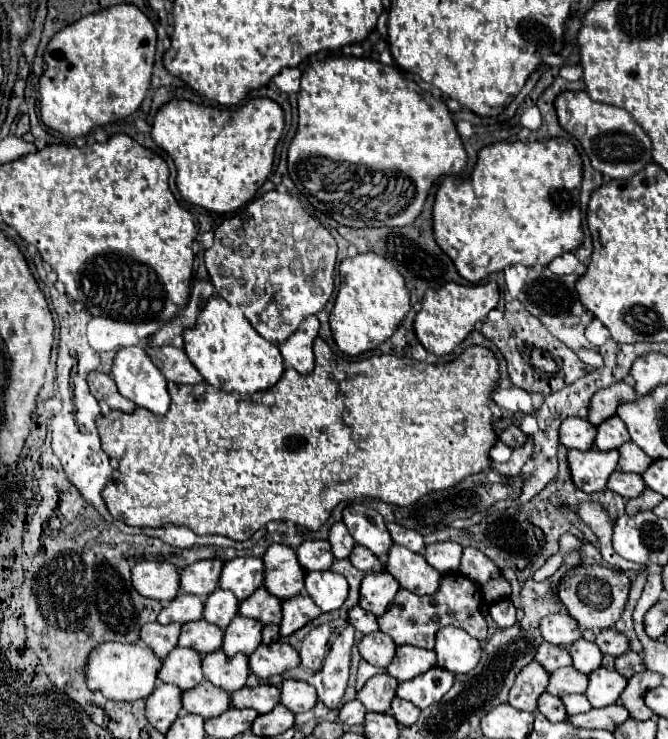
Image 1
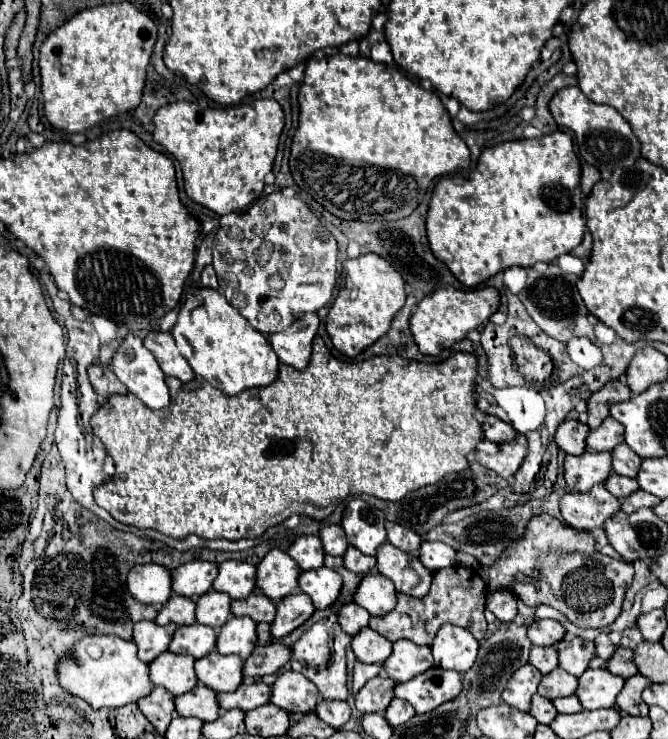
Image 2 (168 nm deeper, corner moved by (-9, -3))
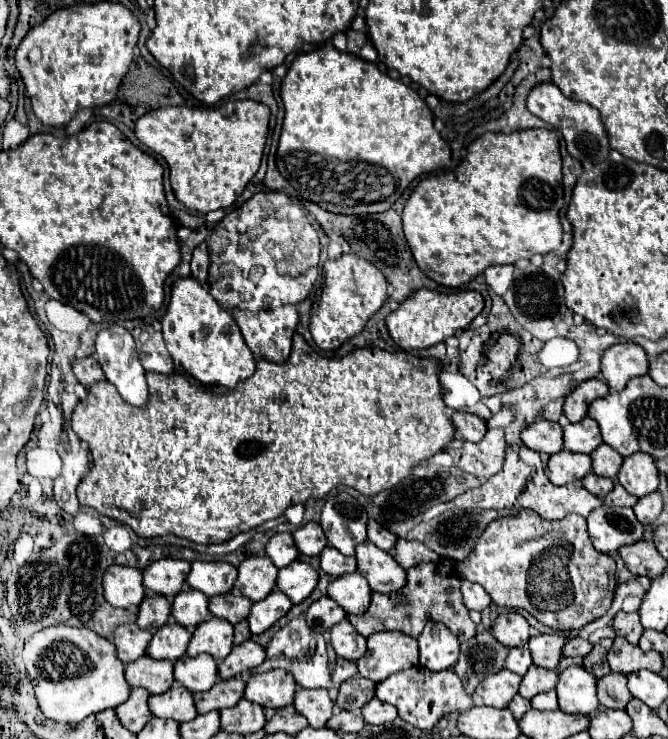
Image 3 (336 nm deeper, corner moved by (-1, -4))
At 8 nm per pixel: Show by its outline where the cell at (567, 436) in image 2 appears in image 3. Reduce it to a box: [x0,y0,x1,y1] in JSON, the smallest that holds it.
[520,420,562,454]

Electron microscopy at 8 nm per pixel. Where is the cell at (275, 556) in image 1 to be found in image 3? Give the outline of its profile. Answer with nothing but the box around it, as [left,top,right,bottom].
[234,556,278,602]

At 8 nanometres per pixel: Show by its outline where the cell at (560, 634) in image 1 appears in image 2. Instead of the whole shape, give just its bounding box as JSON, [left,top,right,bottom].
[528,619,566,645]

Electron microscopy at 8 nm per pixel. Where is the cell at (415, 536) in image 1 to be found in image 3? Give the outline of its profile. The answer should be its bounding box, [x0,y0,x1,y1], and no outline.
[368,520,396,550]

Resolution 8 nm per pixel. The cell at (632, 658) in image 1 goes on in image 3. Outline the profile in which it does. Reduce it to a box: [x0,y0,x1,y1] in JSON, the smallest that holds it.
[584,638,612,678]

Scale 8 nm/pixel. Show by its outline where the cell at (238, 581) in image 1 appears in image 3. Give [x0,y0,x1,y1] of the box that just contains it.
[186,562,236,596]

